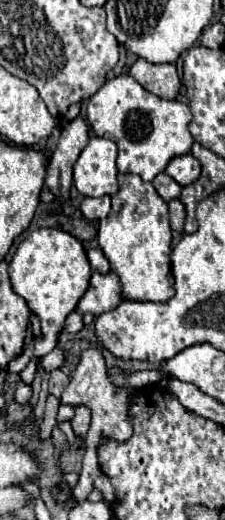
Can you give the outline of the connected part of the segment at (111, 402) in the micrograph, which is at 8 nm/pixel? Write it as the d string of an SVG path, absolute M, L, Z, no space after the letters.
M92 347L82 351L80 363L70 379L70 385L64 389L60 401L62 403L70 403L70 405L88 405L92 409L92 423L90 423L90 431L86 433L84 441L86 441L86 451L84 451L84 463L82 463L82 471L78 477L78 483L70 495L72 501L84 501L90 491L92 491L92 481L94 477L100 475L100 465L98 465L98 455L96 449L100 443L104 443L106 439L116 439L116 441L128 441L132 435L132 425L130 425L130 415L128 415L128 407L130 407L130 393L132 389L124 389L124 387L116 387L108 381L108 371L106 371L106 361L102 355L102 349Z

